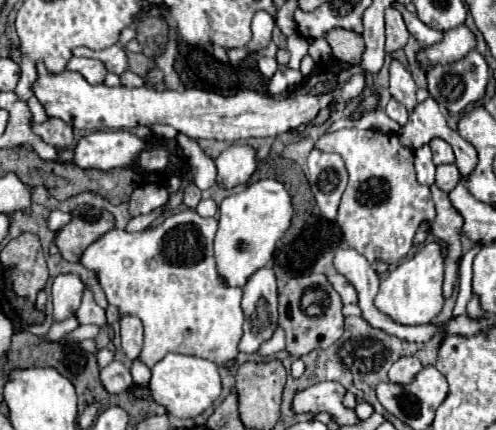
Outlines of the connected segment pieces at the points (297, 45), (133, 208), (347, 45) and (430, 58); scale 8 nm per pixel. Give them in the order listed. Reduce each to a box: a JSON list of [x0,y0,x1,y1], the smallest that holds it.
[[287,34,309,68],[129,184,169,216],[323,28,365,64],[419,26,475,70]]

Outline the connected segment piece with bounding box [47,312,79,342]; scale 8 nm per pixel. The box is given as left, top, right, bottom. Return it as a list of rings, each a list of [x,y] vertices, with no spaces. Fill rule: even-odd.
[[[73,312],[69,318],[65,318],[65,320],[61,320],[61,322],[55,322],[55,324],[51,326],[51,330],[47,332],[47,340],[57,342],[57,340],[61,340],[65,334],[73,332],[77,326],[79,326],[79,322],[77,322],[77,314]]]

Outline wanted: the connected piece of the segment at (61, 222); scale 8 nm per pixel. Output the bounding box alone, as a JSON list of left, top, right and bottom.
[47,210,71,232]

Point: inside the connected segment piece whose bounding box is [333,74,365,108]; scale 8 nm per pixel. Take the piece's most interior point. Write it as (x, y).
(353, 88)

